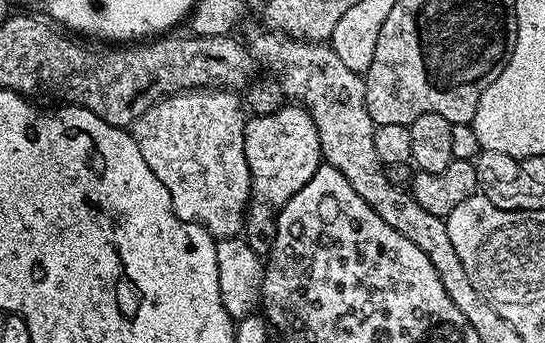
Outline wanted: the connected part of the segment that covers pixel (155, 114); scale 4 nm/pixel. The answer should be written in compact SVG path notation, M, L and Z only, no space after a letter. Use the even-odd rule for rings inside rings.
M214 87L172 93L170 97L143 111L143 115L135 117L131 126L133 138L147 163L147 169L155 171L159 183L167 187L167 195L171 195L171 207L175 215L203 226L214 239L238 236L245 224L245 211L249 208L251 191L251 175L247 167L247 155L243 151L246 120L242 98L236 92Z

